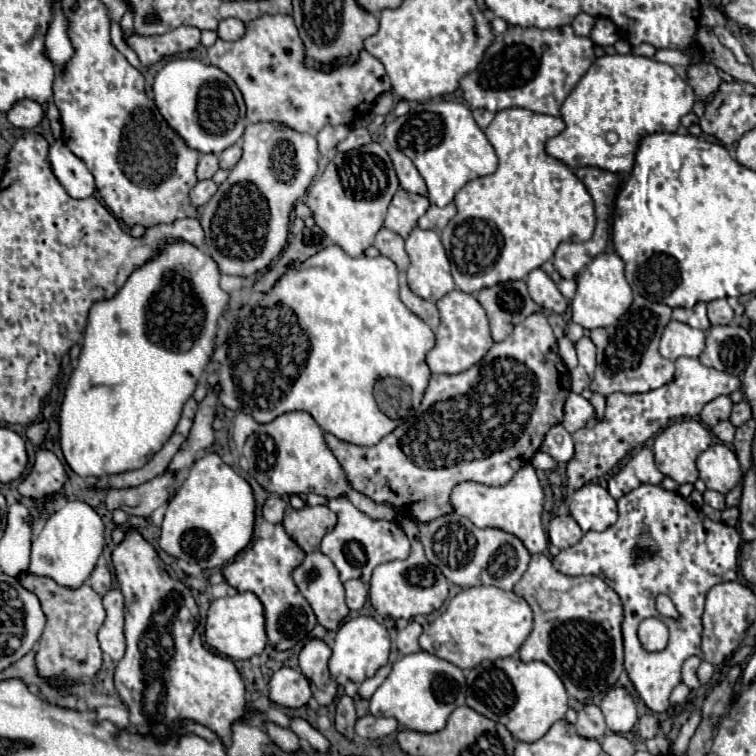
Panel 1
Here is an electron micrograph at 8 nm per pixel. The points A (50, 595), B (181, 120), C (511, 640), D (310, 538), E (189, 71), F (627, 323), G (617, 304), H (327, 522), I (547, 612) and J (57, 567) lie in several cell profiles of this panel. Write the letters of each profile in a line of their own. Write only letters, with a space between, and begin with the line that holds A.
A
B E
C
D H
F
G
I
J

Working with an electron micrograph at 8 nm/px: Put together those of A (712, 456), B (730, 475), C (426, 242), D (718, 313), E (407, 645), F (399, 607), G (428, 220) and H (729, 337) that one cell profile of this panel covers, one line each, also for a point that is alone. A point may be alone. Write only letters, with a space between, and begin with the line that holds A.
A B
C
D
E
F
G
H

